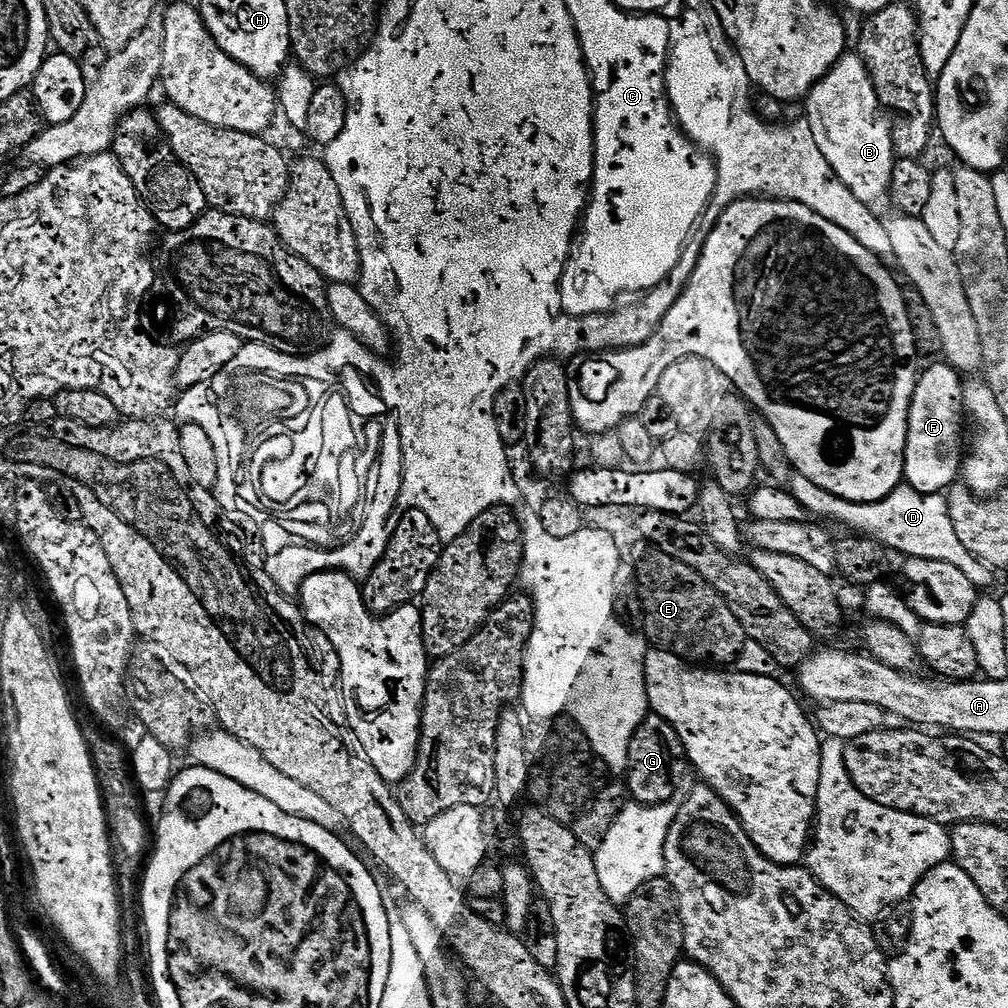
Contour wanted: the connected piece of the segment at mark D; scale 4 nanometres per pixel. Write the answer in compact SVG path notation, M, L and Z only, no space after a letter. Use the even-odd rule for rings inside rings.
M797 472L793 473L788 488L803 509L852 524L860 528L859 531L868 533L885 549L903 552L904 557L909 559L949 562L952 566L957 566L970 582L974 582L977 591L991 591L996 582L995 570L962 544L954 530L948 499L943 493L922 492L913 484L902 482L885 498L868 503L868 508L865 508L864 503L856 504L822 490L812 479Z

